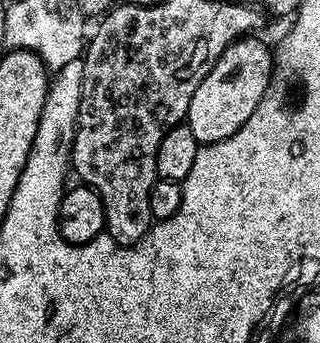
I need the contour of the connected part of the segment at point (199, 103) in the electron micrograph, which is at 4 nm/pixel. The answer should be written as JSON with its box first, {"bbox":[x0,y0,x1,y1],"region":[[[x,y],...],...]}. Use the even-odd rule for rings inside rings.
{"bbox":[185,36,276,145],"region":[[[242,36],[230,43],[192,95],[185,122],[200,145],[226,140],[238,132],[269,94],[268,87],[276,69],[274,55],[271,47],[258,37]]]}

